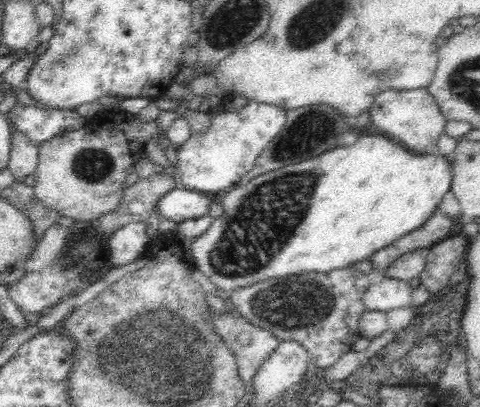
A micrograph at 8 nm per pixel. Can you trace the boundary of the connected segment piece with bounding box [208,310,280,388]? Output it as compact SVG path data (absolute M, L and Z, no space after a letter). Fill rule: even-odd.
M208 310L208 313L212 315L212 325L215 327L215 331L222 337L224 344L231 350L231 353L235 355L237 361L237 367L239 370L239 377L242 379L245 388L250 387L250 380L254 376L254 372L260 368L262 360L266 359L266 356L278 346L280 342L272 335L272 333L258 327L254 327L250 322L247 322L240 314L214 314L212 310Z

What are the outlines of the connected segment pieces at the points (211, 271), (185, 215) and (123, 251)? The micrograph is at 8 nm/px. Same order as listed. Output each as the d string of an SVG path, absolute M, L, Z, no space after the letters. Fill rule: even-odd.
M370 130L368 134L360 134L362 138L349 147L341 145L332 148L328 152L319 154L314 158L303 160L299 163L287 164L282 168L266 172L261 176L256 176L248 181L243 181L240 186L235 185L222 196L220 203L224 212L214 218L213 222L204 230L203 234L196 239L192 239L189 252L192 255L192 262L196 270L199 270L212 284L222 288L222 290L233 291L240 287L250 286L256 283L265 283L270 280L280 280L292 275L302 273L327 273L338 269L352 267L357 262L369 260L378 250L393 244L398 238L406 236L416 228L424 225L439 208L443 196L451 188L453 174L451 160L442 157L436 151L426 153L412 153L412 151L402 146L400 142Z
M179 187L161 196L154 212L178 224L190 218L205 216L210 206L211 201L206 194Z
M144 222L126 223L116 229L108 241L108 253L113 266L124 266L140 258L151 240Z

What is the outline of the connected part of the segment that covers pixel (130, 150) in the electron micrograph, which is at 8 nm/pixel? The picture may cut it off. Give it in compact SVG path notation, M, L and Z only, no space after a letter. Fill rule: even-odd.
M124 112L124 118L112 116L112 120L96 126L92 130L92 124L86 128L80 127L76 130L65 132L64 134L54 136L46 142L38 145L38 164L35 168L33 192L36 199L42 202L46 207L58 212L60 217L68 217L77 221L77 223L92 222L100 218L106 212L114 211L123 198L122 183L126 176L133 171L133 166L144 157L145 144L150 139L162 139L162 151L168 150L172 144L167 140L165 132L161 132L156 119L141 120L137 114L129 116Z

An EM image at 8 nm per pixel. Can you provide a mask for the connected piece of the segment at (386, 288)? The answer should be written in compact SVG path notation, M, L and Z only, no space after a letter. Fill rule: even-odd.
M384 277L381 282L371 284L363 296L366 311L389 312L411 307L412 288L409 283L396 278Z

